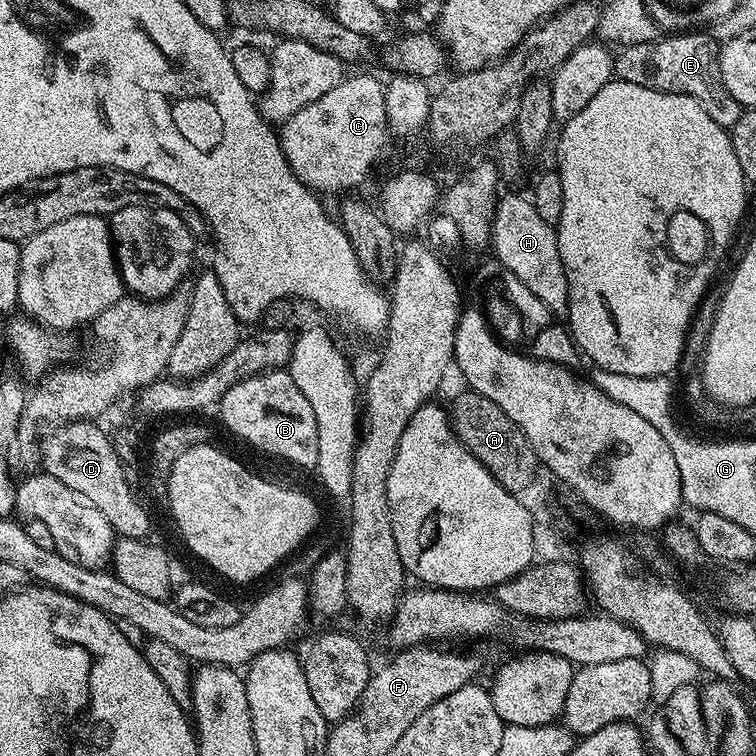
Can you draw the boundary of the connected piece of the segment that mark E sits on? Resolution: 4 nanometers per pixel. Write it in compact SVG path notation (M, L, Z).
M704 30L664 34L654 40L623 45L614 56L614 76L615 79L634 82L634 86L646 86L650 90L686 94L698 101L702 110L706 110L706 114L710 114L710 118L714 118L714 122L725 130L731 130L736 125L742 111L740 103L730 94L730 90L726 90L720 77L720 44Z

